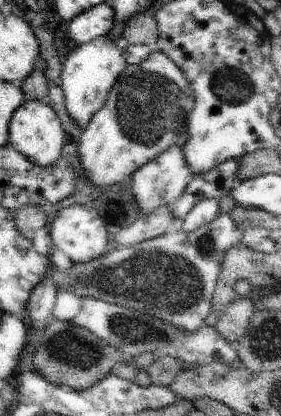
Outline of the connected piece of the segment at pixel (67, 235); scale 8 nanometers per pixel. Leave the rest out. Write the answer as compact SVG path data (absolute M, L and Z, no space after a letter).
M75 205L62 208L56 214L56 218L51 224L49 232L51 246L56 246L71 260L72 265L88 264L100 256L107 253L106 246L110 241L111 235L106 231L104 221L98 212L88 210L88 206Z

